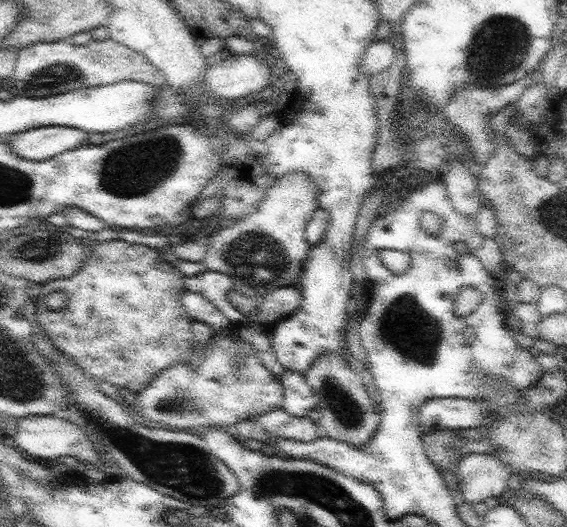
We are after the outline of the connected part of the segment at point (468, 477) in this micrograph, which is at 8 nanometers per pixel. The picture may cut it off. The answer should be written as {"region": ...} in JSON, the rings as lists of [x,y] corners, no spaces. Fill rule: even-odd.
{"region":[[[472,453],[467,462],[460,461],[455,475],[461,488],[457,504],[495,502],[514,482],[514,471],[499,456],[485,453]]]}

